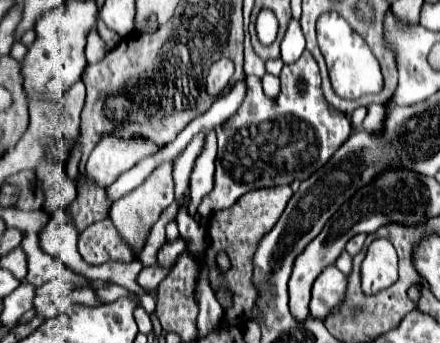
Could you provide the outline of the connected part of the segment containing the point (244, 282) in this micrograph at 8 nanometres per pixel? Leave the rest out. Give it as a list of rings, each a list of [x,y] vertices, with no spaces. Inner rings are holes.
[[[269,187],[269,189],[249,191],[233,207],[221,209],[213,215],[213,225],[209,225],[207,229],[211,237],[209,251],[207,251],[209,281],[214,292],[221,285],[233,291],[233,309],[225,311],[227,319],[233,319],[233,321],[249,319],[249,311],[257,299],[257,287],[253,285],[253,253],[257,251],[257,241],[261,241],[261,237],[269,233],[269,229],[273,229],[273,225],[279,221],[291,195],[293,195],[291,187]],[[219,251],[225,251],[231,261],[231,269],[225,275],[220,275],[216,269]]]

